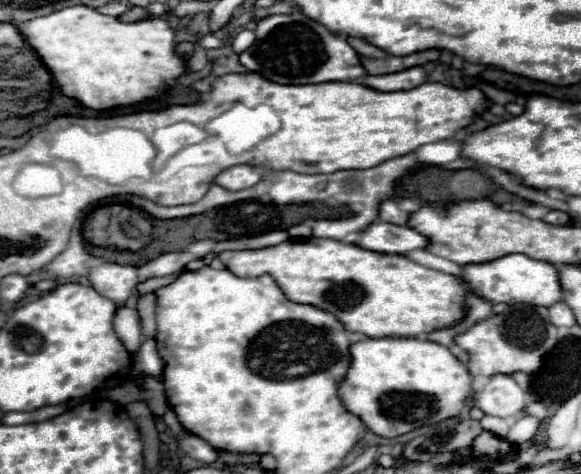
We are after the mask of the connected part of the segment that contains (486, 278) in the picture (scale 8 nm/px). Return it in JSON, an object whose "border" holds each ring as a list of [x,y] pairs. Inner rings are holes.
{"border":[[[505,255],[501,259],[495,259],[491,263],[481,265],[467,265],[463,279],[471,285],[471,289],[487,297],[493,303],[527,303],[527,305],[543,305],[551,307],[555,301],[563,299],[563,289],[559,285],[559,269],[547,261],[535,261],[527,255]]]}

